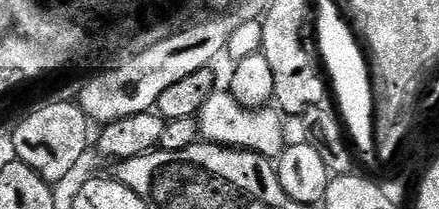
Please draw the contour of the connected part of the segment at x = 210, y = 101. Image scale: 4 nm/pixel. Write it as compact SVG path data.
M227 89L215 90L201 105L197 116L200 136L206 142L218 143L220 147L238 147L241 151L255 151L264 159L272 161L278 160L285 148L283 122L284 116L274 106L268 105L258 109L242 107Z

